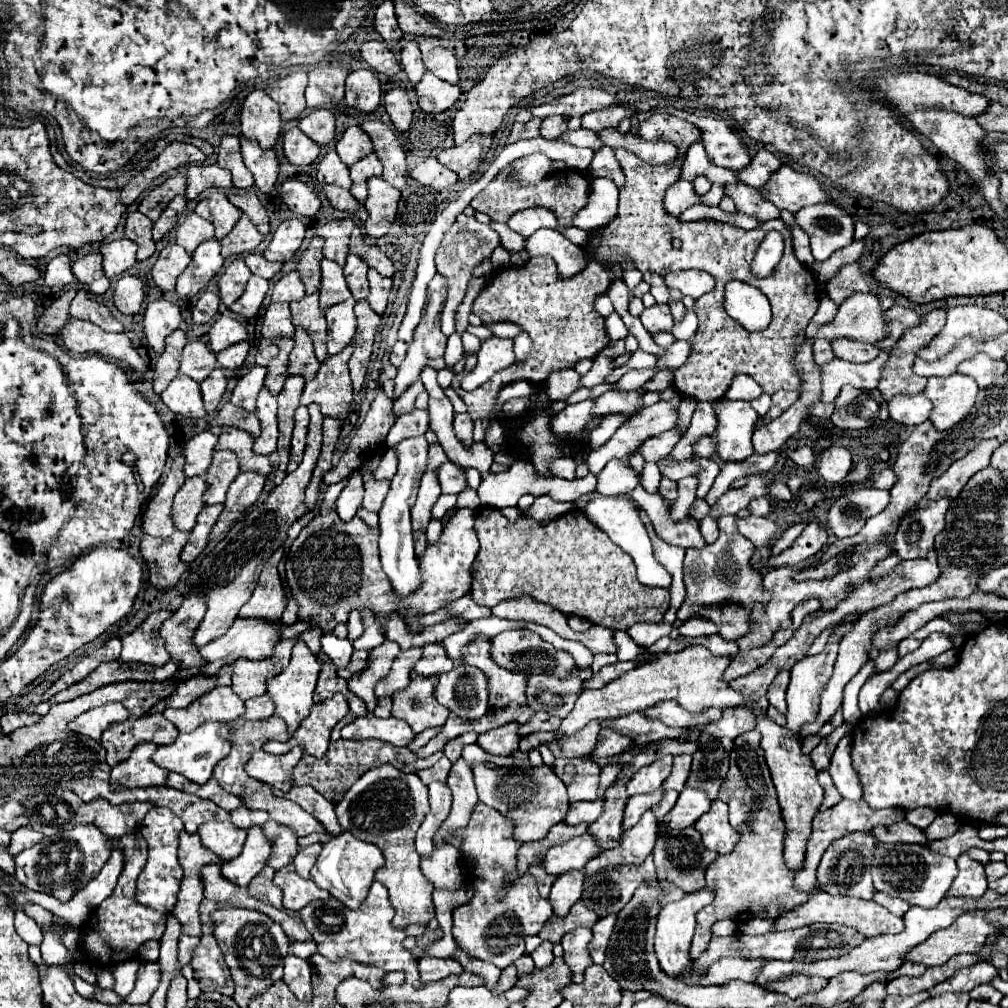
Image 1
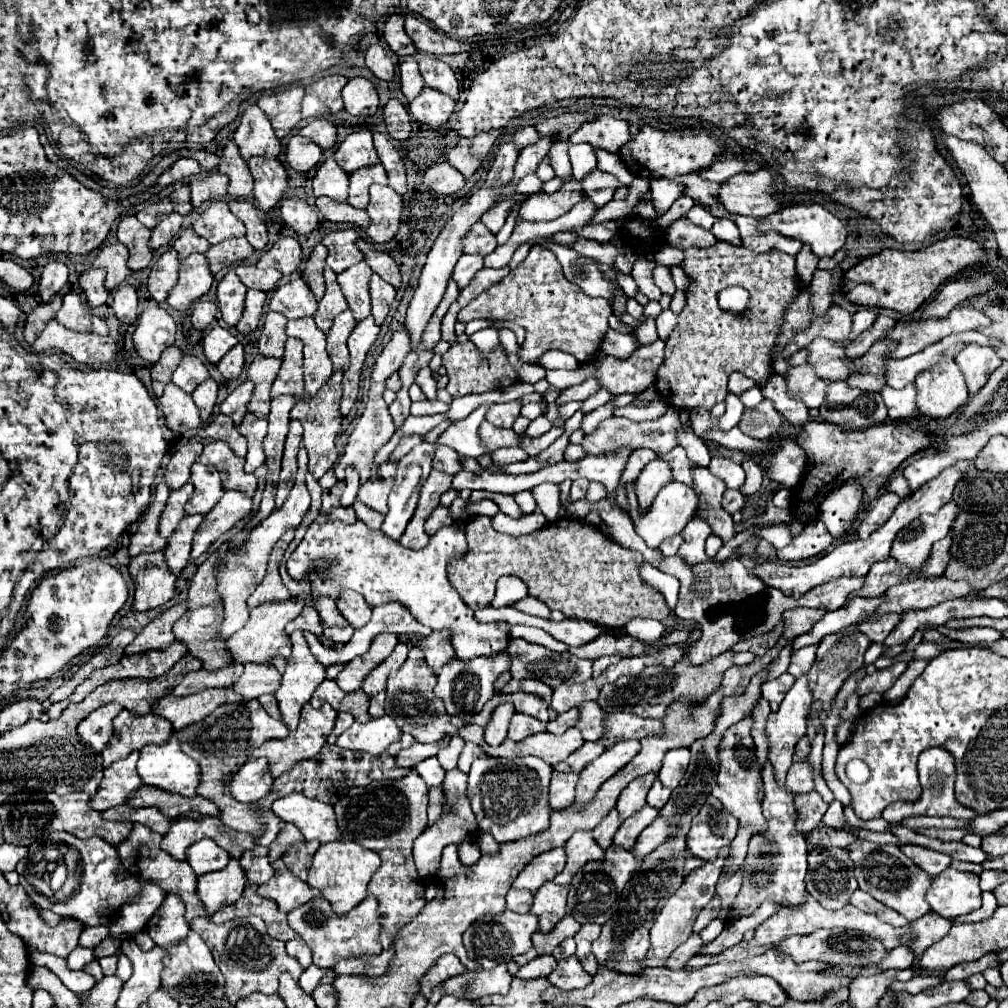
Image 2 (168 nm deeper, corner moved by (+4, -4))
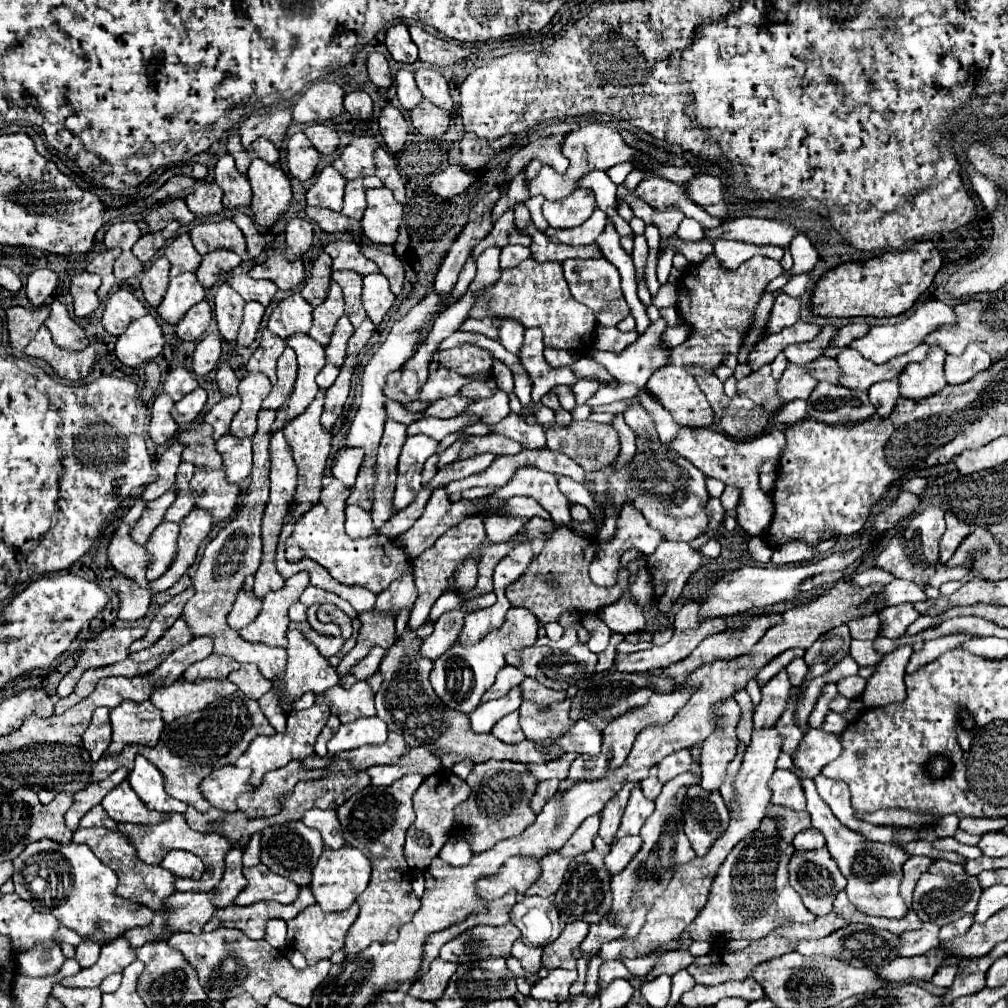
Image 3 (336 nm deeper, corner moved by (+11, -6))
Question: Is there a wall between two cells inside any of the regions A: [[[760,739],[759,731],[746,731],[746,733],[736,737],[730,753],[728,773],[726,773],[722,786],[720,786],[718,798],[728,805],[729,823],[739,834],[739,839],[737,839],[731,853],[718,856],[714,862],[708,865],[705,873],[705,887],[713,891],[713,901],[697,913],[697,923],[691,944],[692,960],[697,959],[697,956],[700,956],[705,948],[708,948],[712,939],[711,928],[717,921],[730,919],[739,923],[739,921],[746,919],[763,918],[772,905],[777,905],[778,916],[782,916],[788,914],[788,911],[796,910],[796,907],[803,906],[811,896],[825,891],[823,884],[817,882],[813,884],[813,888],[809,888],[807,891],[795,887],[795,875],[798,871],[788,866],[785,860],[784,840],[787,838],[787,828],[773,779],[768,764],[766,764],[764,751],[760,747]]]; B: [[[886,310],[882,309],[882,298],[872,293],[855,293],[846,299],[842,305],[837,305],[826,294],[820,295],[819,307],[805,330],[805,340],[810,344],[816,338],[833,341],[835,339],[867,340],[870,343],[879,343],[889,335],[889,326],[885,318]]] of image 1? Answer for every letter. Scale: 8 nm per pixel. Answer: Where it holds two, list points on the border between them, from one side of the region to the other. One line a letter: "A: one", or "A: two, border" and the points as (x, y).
A: one
B: two, border (840, 306), (835, 316), (816, 331), (816, 337)

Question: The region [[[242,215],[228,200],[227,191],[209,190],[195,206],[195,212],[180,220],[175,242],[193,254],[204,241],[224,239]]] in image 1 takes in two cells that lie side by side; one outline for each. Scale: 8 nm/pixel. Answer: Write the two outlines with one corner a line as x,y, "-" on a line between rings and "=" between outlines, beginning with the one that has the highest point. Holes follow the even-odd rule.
217,189
205,192
195,206
195,213
212,223
215,228
215,238
218,240
224,239
243,215
228,200
227,191
=
192,212
180,220
175,242
184,247
186,252
193,254
200,243
212,238
215,238
215,228
212,223

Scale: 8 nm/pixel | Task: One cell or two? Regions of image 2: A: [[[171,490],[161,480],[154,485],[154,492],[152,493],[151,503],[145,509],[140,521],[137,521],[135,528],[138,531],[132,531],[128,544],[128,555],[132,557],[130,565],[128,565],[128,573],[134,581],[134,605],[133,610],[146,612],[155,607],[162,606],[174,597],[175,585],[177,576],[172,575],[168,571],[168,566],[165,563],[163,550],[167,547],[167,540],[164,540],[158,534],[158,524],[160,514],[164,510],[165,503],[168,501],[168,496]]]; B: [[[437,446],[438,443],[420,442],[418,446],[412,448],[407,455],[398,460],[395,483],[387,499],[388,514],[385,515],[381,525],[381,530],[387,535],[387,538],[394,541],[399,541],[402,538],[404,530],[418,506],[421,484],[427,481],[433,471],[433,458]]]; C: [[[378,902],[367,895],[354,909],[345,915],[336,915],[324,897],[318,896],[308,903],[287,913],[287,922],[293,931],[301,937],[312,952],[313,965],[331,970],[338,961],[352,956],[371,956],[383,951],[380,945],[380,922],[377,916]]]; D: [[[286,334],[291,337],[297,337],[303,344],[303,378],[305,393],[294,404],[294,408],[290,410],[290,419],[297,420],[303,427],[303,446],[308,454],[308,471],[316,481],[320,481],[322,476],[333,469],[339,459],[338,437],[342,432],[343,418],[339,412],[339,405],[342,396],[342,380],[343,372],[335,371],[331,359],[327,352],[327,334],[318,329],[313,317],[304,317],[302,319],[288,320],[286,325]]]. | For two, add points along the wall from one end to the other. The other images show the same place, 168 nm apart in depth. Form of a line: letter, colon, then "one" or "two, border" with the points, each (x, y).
A: two, border (162, 552), (157, 550), (154, 553), (141, 553), (132, 558)
B: one
C: one
D: two, border (335, 372), (310, 398), (301, 399)

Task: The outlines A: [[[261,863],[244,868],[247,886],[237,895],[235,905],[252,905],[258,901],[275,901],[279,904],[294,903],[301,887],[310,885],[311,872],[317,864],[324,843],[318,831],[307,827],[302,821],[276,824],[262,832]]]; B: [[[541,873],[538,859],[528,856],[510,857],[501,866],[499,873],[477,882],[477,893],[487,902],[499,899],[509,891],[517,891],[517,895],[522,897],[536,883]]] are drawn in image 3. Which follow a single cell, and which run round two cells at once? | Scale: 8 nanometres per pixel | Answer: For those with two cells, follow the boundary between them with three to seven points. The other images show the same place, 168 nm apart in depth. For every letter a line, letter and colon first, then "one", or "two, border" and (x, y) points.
A: two, border (261, 863), (281, 875), (301, 886)
B: one

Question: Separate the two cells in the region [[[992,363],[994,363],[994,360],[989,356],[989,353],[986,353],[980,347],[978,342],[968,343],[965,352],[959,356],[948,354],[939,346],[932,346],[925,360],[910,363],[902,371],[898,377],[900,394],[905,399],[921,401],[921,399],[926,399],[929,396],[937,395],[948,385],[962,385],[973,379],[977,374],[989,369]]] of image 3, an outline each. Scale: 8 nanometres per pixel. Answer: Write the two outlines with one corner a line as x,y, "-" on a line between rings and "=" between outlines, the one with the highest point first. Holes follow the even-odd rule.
970,342
963,354
948,354
944,362
944,375
948,385
962,385
977,374
989,369
994,363
989,353
980,347
978,342
=
932,346
925,360
910,363
898,377
900,394
905,399
921,401
937,395
948,384
944,375
946,351

